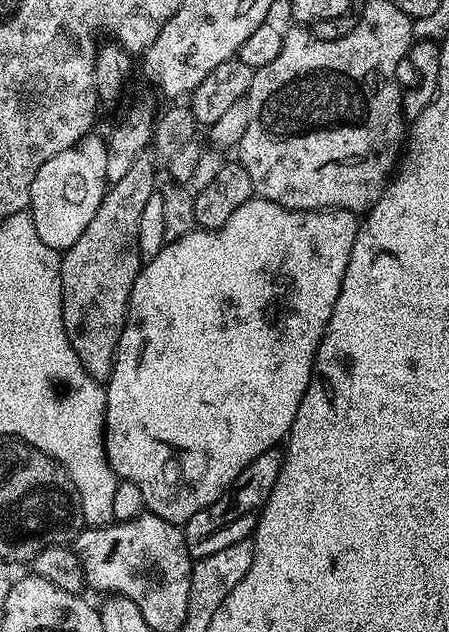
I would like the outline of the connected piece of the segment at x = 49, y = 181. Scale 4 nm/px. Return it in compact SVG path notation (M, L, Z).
M96 134L83 137L75 146L55 154L55 158L47 158L47 162L39 166L35 182L31 182L27 209L30 218L34 220L39 242L47 242L47 246L59 254L75 246L79 234L83 234L91 218L95 218L99 202L103 202L107 187L106 176L107 146L105 140Z

